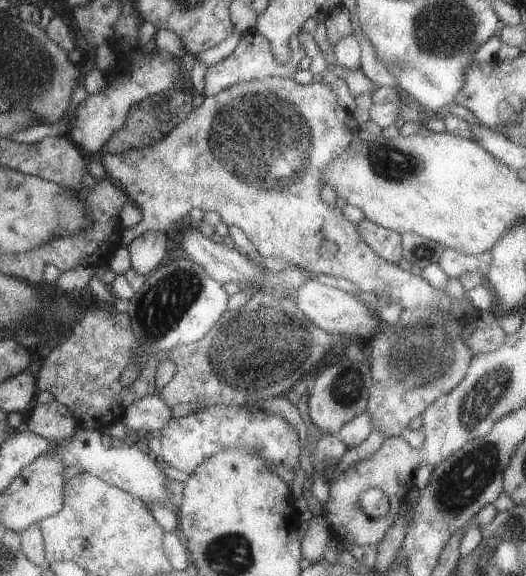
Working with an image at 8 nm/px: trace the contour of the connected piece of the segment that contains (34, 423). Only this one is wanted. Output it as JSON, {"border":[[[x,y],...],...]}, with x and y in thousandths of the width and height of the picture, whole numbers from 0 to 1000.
{"border":[[[105,694],[101,700],[65,707],[59,720],[48,726],[46,743],[78,759],[99,762],[110,773],[148,750],[150,741],[143,736],[144,726],[114,696]]]}

